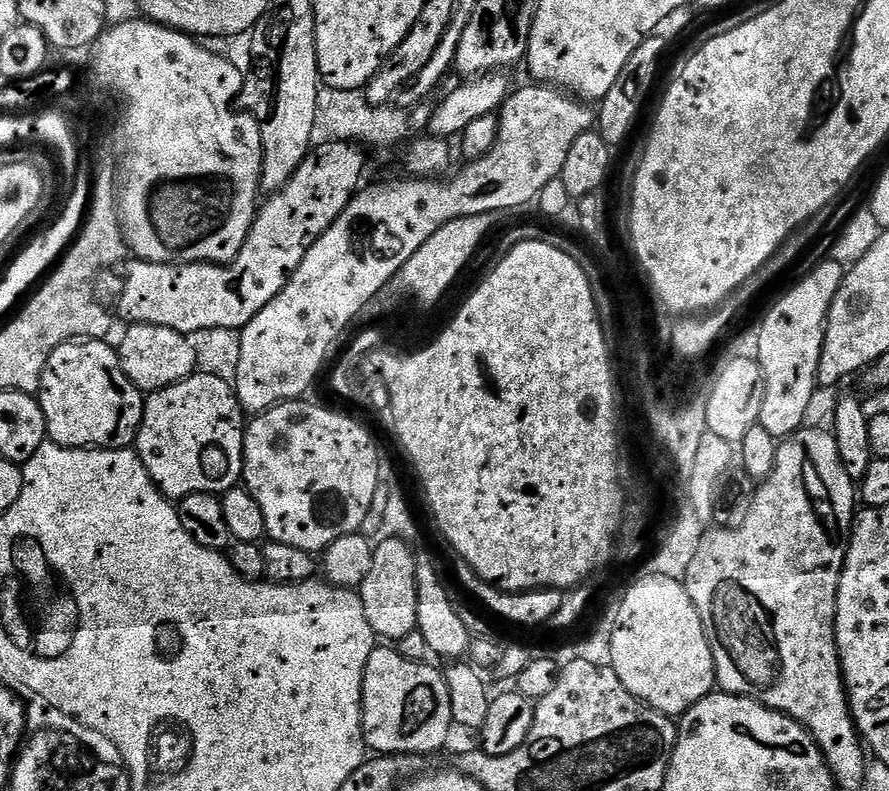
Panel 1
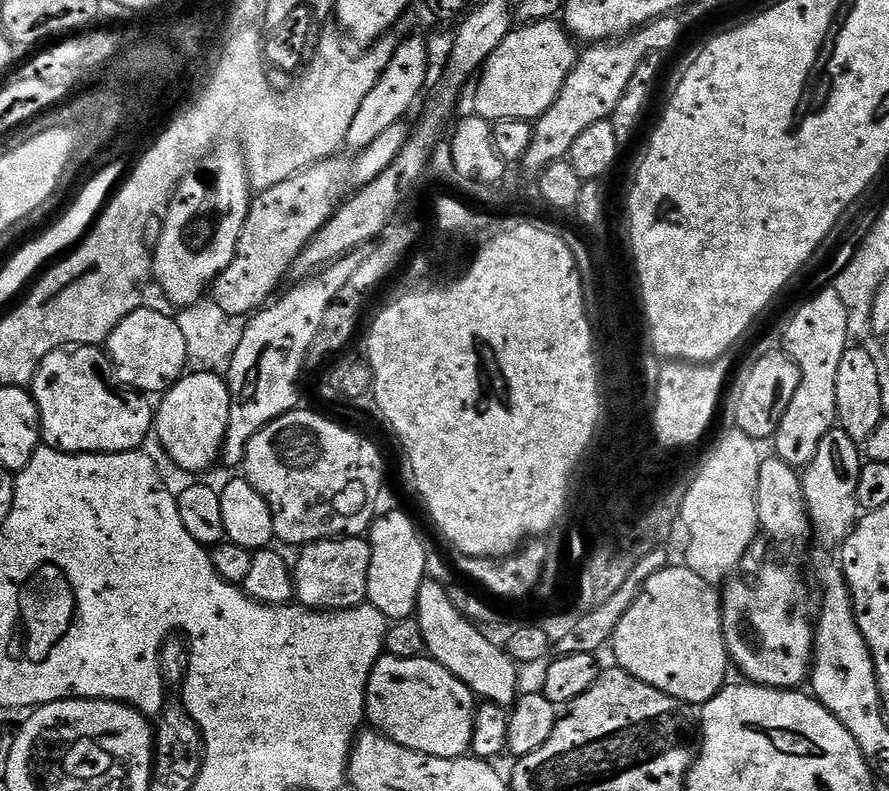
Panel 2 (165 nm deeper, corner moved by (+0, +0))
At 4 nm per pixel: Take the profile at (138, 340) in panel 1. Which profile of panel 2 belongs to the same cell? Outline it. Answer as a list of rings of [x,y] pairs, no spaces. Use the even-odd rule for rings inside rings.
[[[141,307],[114,326],[106,341],[106,351],[118,383],[141,394],[163,394],[189,371],[185,335],[176,319],[175,315]]]

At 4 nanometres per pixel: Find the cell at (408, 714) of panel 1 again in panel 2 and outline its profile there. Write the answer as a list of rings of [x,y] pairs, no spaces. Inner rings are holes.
[[[384,654],[376,661],[368,679],[366,720],[375,731],[410,750],[438,758],[458,758],[465,755],[472,747],[477,703],[477,697],[473,696],[472,691],[436,660],[424,656],[394,658]]]

